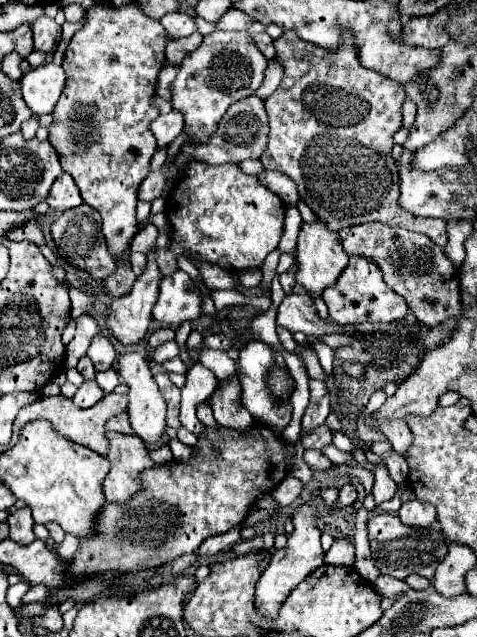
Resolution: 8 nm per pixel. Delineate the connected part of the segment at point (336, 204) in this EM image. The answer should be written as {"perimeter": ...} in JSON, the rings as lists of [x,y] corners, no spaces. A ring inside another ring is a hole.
{"perimeter":[[[284,30],[284,34],[280,38],[274,40],[274,48],[276,48],[276,62],[284,68],[284,76],[282,76],[282,82],[280,86],[276,88],[276,92],[264,100],[264,108],[266,108],[266,114],[268,114],[268,122],[270,122],[270,132],[268,132],[268,148],[266,152],[262,154],[260,162],[266,170],[278,170],[278,172],[284,172],[288,174],[296,184],[298,184],[298,190],[300,190],[300,198],[306,200],[306,204],[312,208],[312,212],[322,218],[324,222],[328,222],[328,228],[330,230],[336,230],[336,232],[344,232],[342,228],[352,228],[356,224],[364,224],[364,222],[372,222],[372,220],[378,220],[378,222],[384,222],[388,226],[402,226],[406,230],[412,230],[412,232],[422,232],[422,234],[428,234],[432,238],[434,244],[438,246],[446,246],[446,222],[444,220],[436,220],[436,218],[416,218],[414,214],[406,212],[400,204],[398,204],[398,198],[400,198],[400,176],[398,176],[398,166],[396,166],[396,160],[390,156],[392,154],[392,146],[394,146],[394,140],[392,136],[402,128],[402,104],[404,104],[404,88],[396,82],[396,80],[390,80],[388,76],[382,76],[370,68],[364,68],[358,60],[358,54],[354,50],[354,42],[352,38],[344,38],[340,48],[332,54],[330,50],[322,48],[322,46],[316,46],[316,44],[310,44],[310,42],[304,42],[298,38],[296,30]],[[360,150],[372,150],[374,156],[366,154],[366,152],[360,152]]]}

